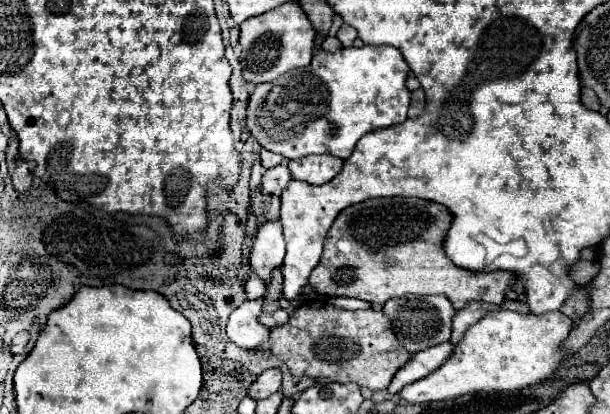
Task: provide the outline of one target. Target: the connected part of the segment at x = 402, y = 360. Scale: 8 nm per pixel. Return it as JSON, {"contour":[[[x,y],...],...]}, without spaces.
{"contour":[[[312,300],[304,302],[298,306],[292,314],[290,320],[284,326],[272,328],[270,330],[270,350],[274,356],[282,358],[292,376],[302,378],[330,378],[332,382],[356,382],[360,388],[370,388],[370,390],[384,390],[392,376],[410,360],[410,352],[404,350],[398,342],[398,338],[392,332],[392,326],[388,322],[388,316],[380,310],[344,310],[336,308],[328,302],[322,300]]]}

